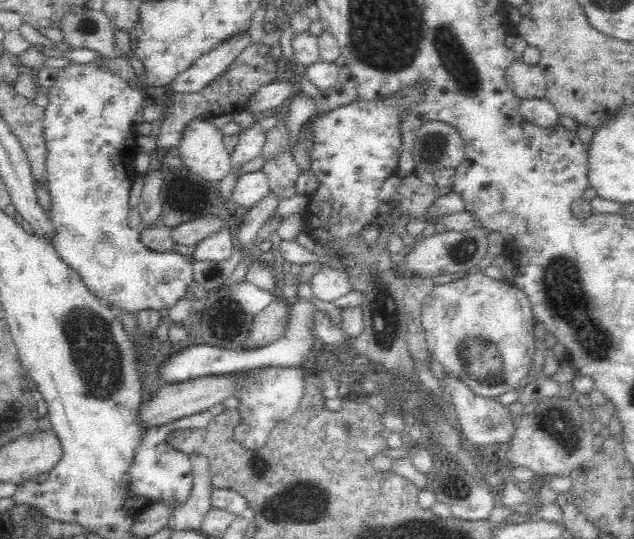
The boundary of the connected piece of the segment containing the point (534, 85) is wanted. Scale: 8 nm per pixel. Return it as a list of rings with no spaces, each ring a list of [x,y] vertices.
[[[515,60],[505,69],[505,80],[518,98],[543,98],[545,95],[547,81],[538,65]]]

